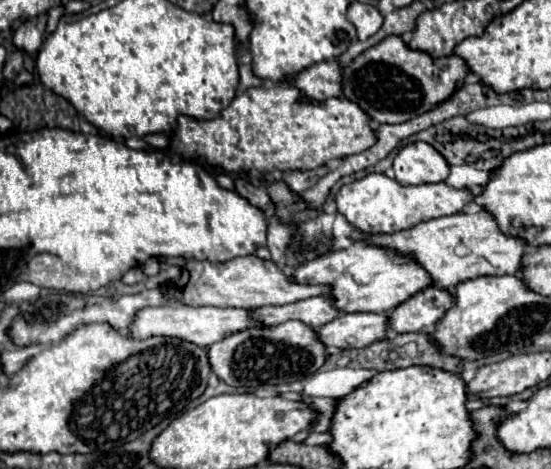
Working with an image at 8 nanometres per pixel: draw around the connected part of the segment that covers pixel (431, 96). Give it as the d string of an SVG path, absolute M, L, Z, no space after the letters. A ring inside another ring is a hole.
M387 36L343 68L343 96L357 102L373 122L399 124L433 110L459 90L469 74L471 68L459 56L433 58L427 52L409 48L401 36Z

